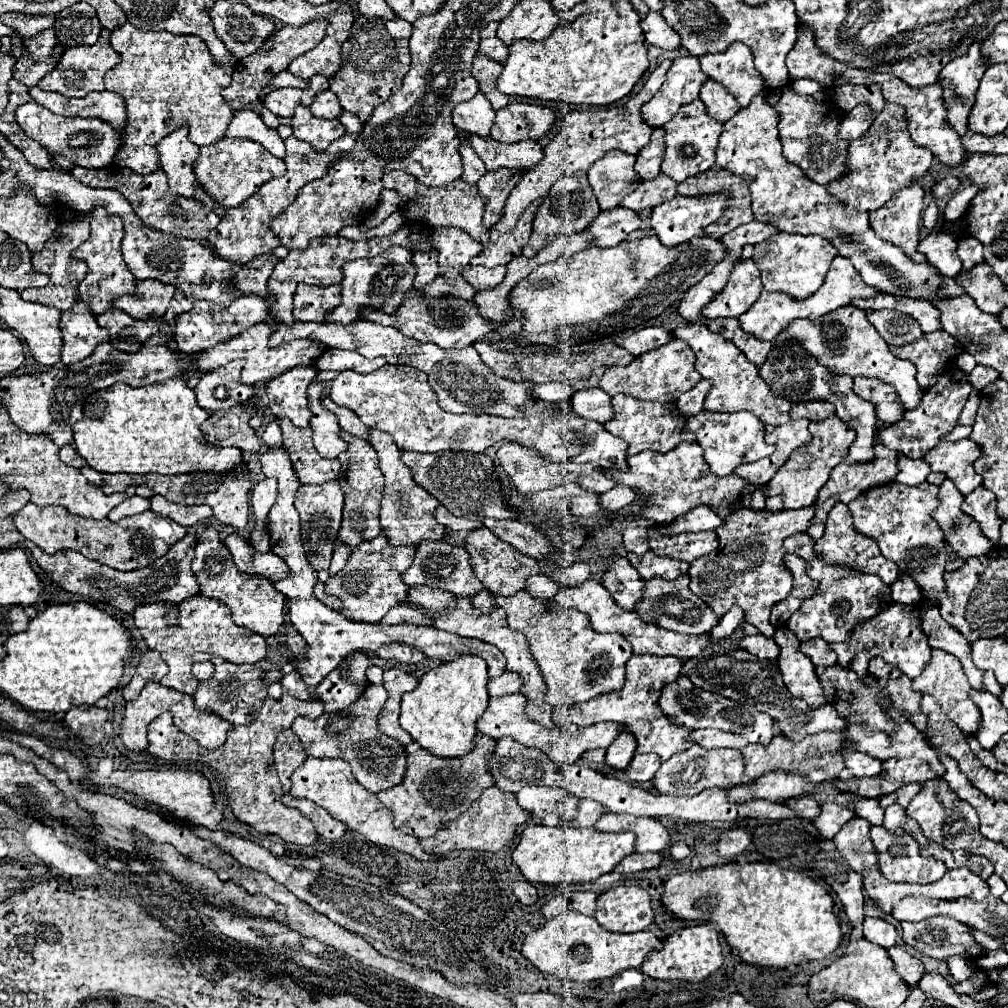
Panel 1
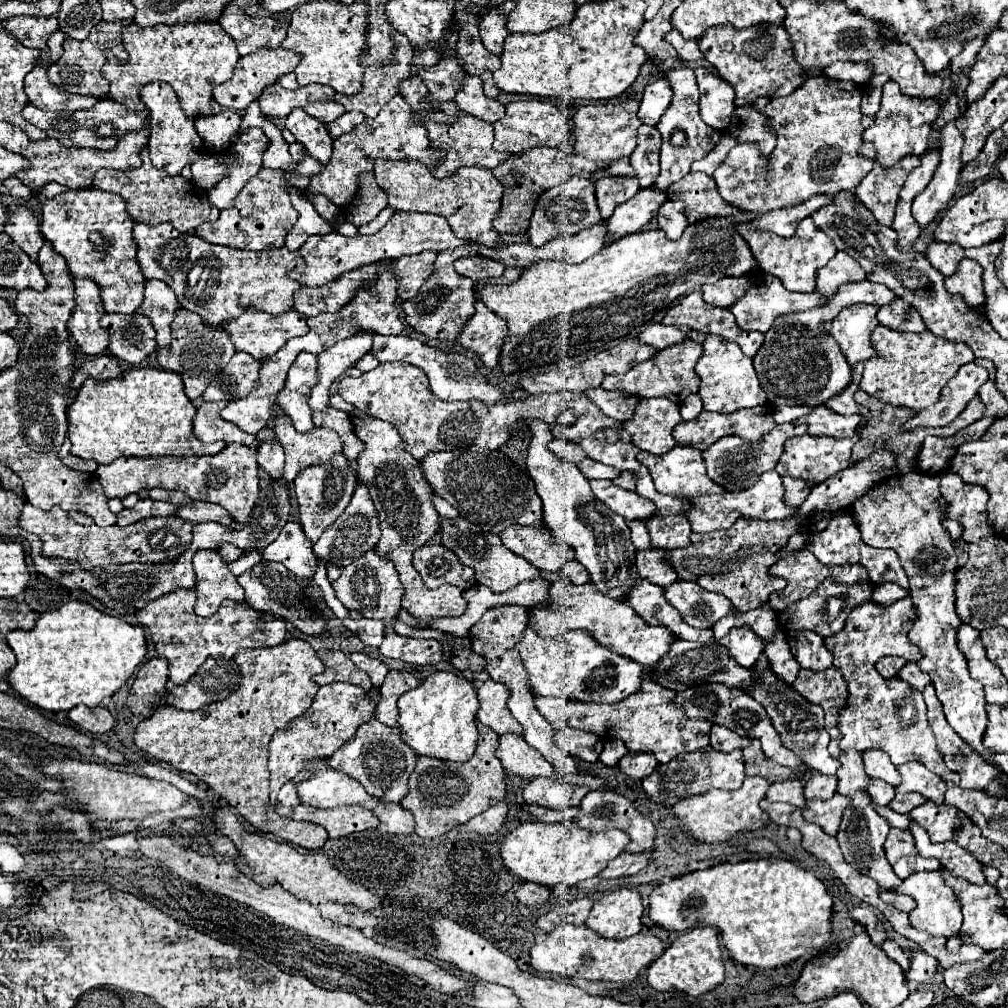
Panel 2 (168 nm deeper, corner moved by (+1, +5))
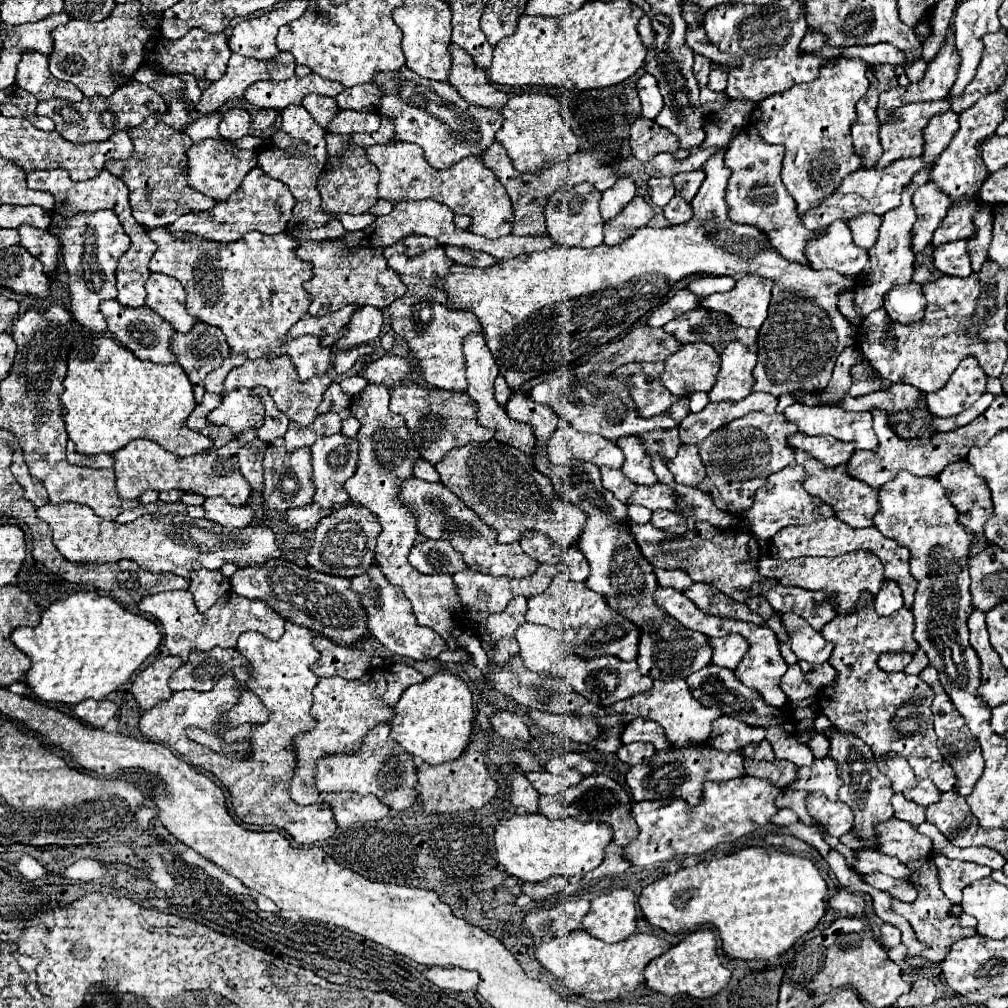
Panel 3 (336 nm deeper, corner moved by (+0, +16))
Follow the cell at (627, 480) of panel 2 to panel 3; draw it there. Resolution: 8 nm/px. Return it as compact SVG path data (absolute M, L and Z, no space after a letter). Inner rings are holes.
M621 436L617 444L625 454L625 464L621 468L623 474L635 484L657 484L657 476L651 468L651 456L647 454L643 442L635 436Z

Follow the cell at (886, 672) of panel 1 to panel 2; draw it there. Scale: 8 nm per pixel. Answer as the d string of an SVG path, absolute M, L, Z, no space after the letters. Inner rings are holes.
M882 657L878 663L876 663L876 669L882 677L886 679L892 679L896 677L896 673L900 671L900 667L906 663L906 659L902 657Z

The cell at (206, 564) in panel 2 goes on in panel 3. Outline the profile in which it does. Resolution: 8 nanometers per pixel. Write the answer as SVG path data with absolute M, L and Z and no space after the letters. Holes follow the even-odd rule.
M195 570L189 580L189 592L195 596L197 610L203 614L211 608L223 594L231 590L229 578L221 576L217 570Z

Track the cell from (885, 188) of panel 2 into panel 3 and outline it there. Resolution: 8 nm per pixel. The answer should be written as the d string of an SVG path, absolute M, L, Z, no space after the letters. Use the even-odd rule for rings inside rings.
M947 100L935 102L913 102L901 106L893 112L895 124L881 124L879 140L883 146L883 156L875 168L885 168L893 160L911 158L923 154L923 130L927 128L929 120L937 114L945 114L951 110Z

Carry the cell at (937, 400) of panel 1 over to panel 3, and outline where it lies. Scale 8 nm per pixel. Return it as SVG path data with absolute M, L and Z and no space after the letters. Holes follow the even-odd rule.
M971 356L963 360L947 380L945 388L929 394L929 412L941 418L957 416L977 402L977 398L985 392L985 382L987 376L983 376L983 370L975 364L975 358Z

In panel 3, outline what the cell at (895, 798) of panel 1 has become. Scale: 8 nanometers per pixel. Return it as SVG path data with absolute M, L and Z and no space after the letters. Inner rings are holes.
M923 780L923 782L919 782L915 788L909 788L907 792L903 792L903 796L905 796L907 800L911 800L911 802L915 802L915 804L927 808L927 806L939 802L941 792L939 792L939 788L937 788L931 780Z

